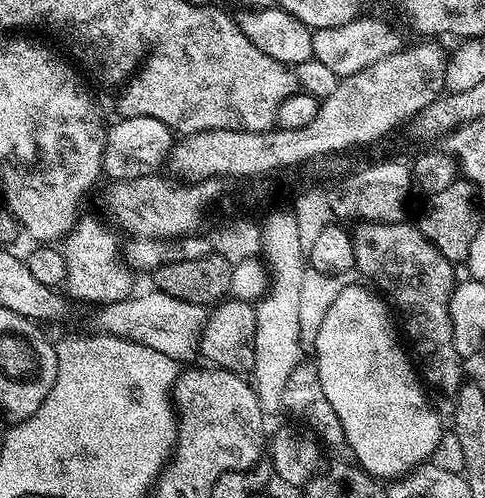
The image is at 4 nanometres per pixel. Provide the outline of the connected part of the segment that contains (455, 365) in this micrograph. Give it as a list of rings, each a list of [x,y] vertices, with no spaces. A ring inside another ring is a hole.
[[[358,222],[354,227],[357,228],[352,228],[351,234],[357,262],[356,274],[370,279],[365,281],[388,300],[399,319],[401,314],[399,327],[408,350],[415,356],[418,376],[430,388],[433,386],[449,397],[456,396],[463,382],[463,360],[453,348],[453,326],[449,312],[455,286],[454,264],[449,263],[447,257],[443,257],[443,253],[439,253],[439,249],[435,249],[435,245],[431,245],[431,241],[427,241],[427,237],[423,237],[421,230],[412,222]]]

